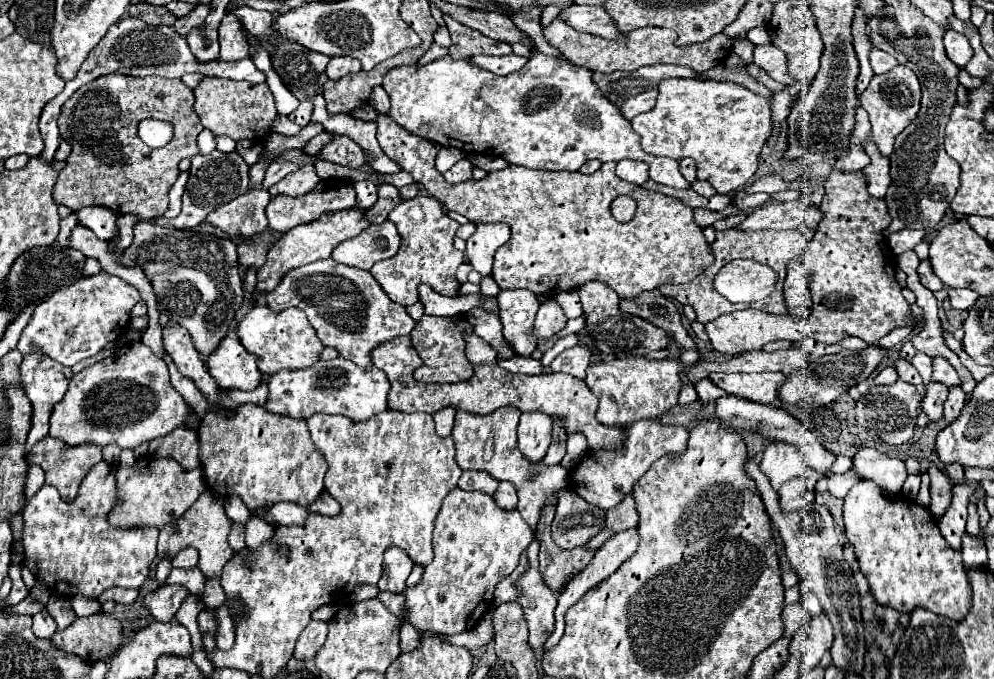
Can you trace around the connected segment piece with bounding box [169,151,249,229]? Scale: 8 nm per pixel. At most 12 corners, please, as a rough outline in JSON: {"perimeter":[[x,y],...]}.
{"perimeter":[[237,151],[191,157],[175,229],[203,223],[209,211],[249,189]]}

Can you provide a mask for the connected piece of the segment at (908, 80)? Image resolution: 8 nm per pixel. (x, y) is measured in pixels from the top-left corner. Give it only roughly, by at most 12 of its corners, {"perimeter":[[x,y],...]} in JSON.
{"perimeter":[[897,65],[859,95],[883,157],[917,117],[921,85]]}

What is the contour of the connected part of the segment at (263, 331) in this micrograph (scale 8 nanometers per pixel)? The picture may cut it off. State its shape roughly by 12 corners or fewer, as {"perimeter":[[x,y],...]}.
{"perimeter":[[255,305],[237,325],[261,373],[315,365],[325,349],[301,309]]}

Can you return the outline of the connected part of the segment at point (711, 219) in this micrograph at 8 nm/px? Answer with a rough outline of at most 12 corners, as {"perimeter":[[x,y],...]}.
{"perimeter":[[695,209],[695,221],[699,227],[713,225],[719,217],[717,211]]}

